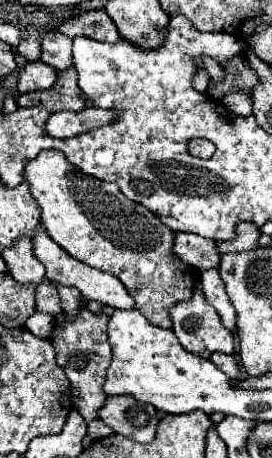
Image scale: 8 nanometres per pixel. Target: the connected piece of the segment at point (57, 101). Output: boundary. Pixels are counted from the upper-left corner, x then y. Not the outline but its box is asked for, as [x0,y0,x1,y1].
[17,67,85,113]

